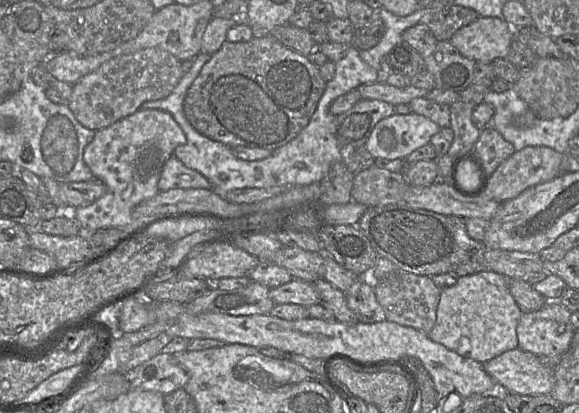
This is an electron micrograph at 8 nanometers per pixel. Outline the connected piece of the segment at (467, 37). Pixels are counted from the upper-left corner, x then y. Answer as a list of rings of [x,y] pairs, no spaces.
[[[479,16],[458,29],[449,41],[462,56],[476,62],[492,63],[507,57],[515,35],[516,31],[503,17]]]

